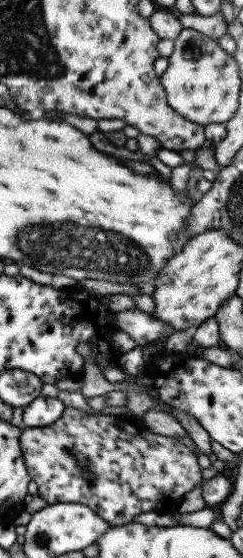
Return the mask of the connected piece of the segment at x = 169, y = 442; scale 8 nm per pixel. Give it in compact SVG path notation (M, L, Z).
M65 406L60 419L44 427L28 427L20 433L20 448L28 474L38 485L38 494L48 505L80 503L97 512L106 523L121 526L134 522L140 513L176 513L186 493L202 483L202 468L196 454L175 437L150 431L128 415L88 414Z

